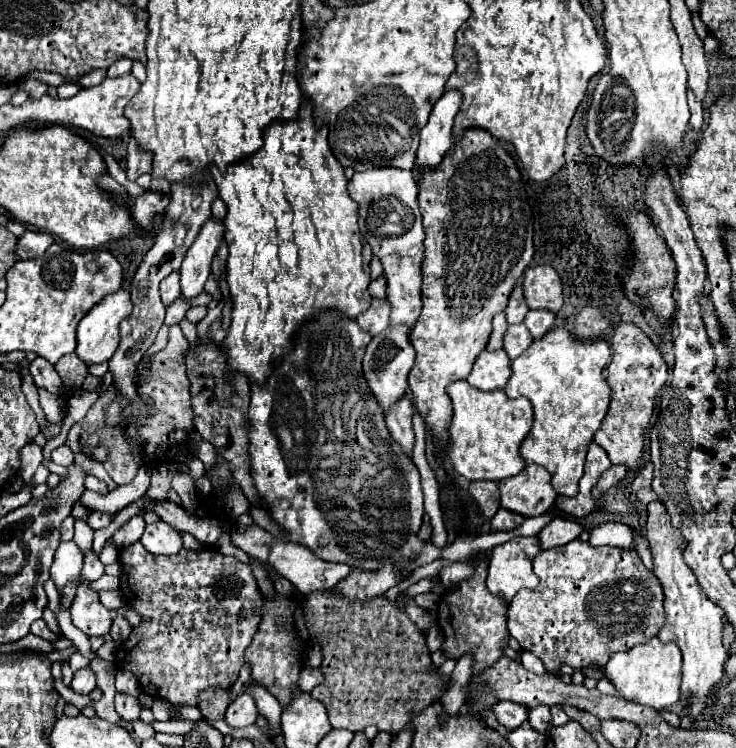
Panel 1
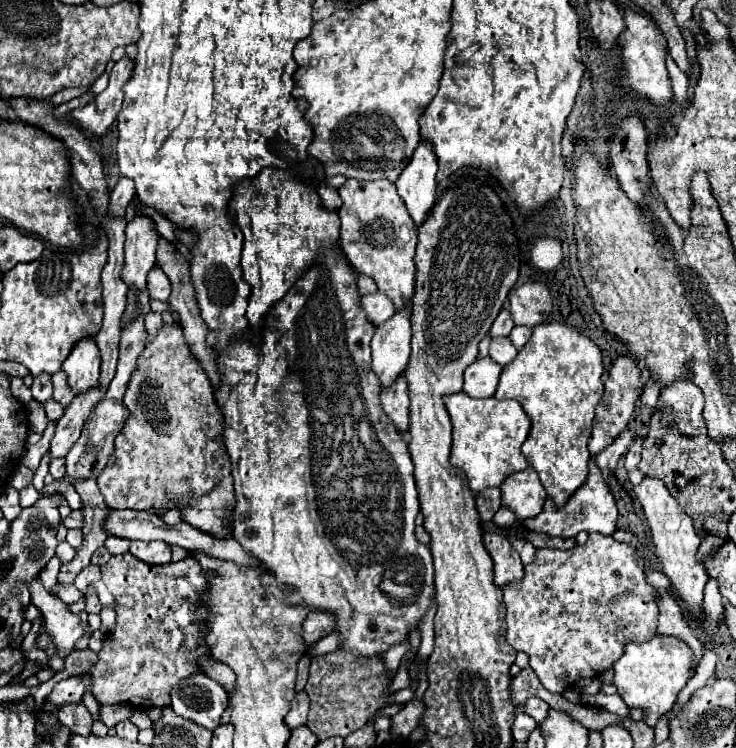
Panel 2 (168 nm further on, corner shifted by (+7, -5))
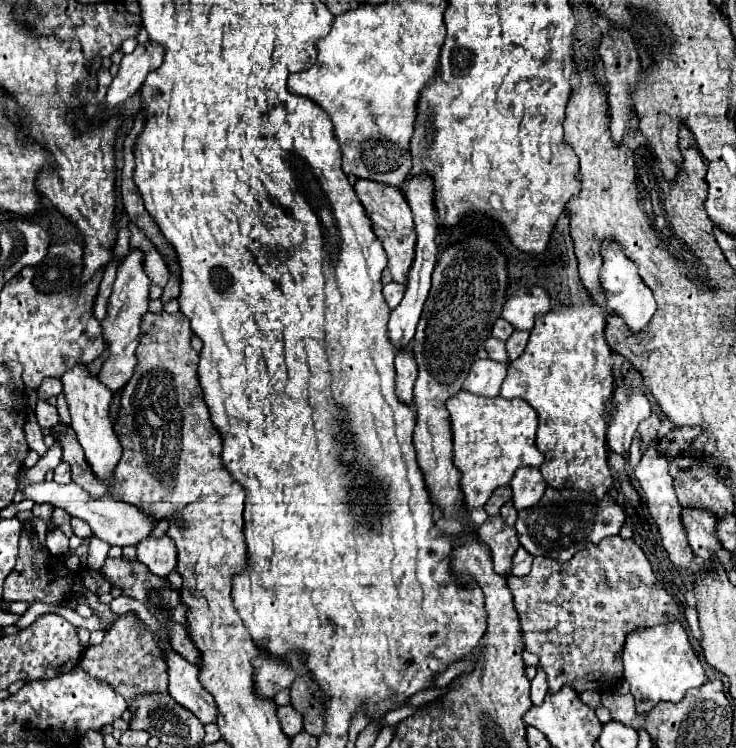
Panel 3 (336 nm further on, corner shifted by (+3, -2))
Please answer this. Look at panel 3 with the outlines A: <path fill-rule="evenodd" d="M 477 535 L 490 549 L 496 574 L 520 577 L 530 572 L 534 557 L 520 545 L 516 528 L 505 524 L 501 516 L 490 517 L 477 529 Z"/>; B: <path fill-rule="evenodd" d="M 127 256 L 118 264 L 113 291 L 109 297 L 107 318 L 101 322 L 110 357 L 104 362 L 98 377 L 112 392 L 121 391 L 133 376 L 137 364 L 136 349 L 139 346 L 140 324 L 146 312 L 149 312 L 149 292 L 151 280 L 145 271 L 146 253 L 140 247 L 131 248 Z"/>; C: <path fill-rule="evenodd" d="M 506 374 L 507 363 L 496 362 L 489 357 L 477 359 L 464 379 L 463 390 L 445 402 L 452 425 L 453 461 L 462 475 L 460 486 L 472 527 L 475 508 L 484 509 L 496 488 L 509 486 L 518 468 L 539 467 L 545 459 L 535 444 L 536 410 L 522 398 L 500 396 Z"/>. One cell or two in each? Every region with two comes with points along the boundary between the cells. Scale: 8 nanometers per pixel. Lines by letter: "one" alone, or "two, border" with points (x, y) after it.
A: two, border (521, 545), (513, 553), (512, 566), (507, 572), (508, 574)
B: one
C: two, border (463, 390), (490, 397), (499, 395)

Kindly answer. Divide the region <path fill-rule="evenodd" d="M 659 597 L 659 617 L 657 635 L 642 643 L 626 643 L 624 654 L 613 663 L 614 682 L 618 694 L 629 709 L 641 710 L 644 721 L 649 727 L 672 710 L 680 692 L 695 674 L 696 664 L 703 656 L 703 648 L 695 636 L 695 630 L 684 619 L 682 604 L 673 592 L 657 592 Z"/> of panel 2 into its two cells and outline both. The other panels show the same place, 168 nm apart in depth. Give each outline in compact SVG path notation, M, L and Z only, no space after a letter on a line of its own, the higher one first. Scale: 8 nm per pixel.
M671 590L658 591L657 594L659 597L659 617L656 633L660 636L675 636L684 641L692 648L694 663L697 664L702 659L704 649L695 636L695 630L684 619L685 615L682 614L680 600Z
M656 635L642 643L626 643L624 654L613 663L614 682L618 694L629 709L641 710L649 727L672 710L680 692L695 674L694 653L689 645L675 636Z

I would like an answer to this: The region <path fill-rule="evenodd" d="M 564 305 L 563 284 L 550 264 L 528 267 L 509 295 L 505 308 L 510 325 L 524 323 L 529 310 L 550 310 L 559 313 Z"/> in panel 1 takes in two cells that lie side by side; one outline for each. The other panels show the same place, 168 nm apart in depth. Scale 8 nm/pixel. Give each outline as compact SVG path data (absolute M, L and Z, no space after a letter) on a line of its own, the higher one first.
M550 264L528 267L521 279L525 303L531 310L550 310L559 313L564 305L563 284Z
M520 280L509 295L508 304L505 308L507 322L510 325L524 323L525 315L527 315L529 310L530 308L525 303L524 288Z

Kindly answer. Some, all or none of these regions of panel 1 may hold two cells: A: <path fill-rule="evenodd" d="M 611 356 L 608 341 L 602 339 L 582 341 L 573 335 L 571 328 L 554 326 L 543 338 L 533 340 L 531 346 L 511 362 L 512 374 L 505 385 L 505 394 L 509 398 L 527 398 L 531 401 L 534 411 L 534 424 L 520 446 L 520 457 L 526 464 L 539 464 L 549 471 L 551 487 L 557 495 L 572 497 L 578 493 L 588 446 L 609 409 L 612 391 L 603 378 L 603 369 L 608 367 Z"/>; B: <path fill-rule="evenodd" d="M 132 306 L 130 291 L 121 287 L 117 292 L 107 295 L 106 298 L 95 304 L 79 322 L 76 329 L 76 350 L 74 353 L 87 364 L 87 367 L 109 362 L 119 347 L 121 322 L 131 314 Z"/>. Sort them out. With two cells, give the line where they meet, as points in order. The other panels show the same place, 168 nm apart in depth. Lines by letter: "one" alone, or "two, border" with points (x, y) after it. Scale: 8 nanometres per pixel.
A: one
B: one

